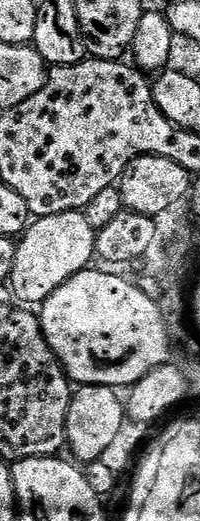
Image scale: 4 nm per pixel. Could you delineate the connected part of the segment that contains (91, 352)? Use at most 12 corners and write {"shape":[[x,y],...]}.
{"shape":[[112,270],[68,278],[42,333],[75,385],[169,363],[157,299]]}

